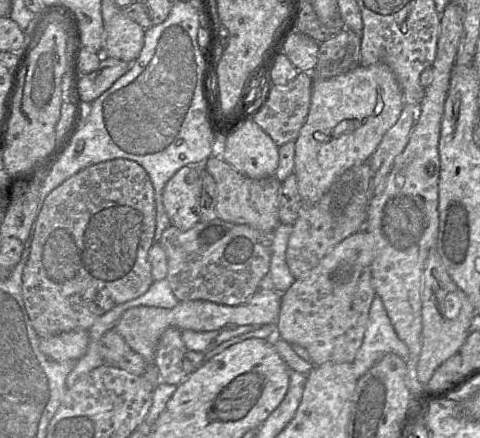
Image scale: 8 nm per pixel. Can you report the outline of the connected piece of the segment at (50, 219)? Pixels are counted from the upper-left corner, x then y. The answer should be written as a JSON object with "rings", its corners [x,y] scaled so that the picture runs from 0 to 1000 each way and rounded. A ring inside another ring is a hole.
{"rings":[[[246,361],[190,377],[160,393],[108,434],[94,452],[73,505],[63,580],[46,630],[46,678],[52,705],[77,765],[81,769],[100,769],[156,751],[185,753],[204,724],[235,701],[302,669],[319,644],[308,573],[321,555],[323,521],[325,475],[321,429],[302,386],[281,368]]]}

